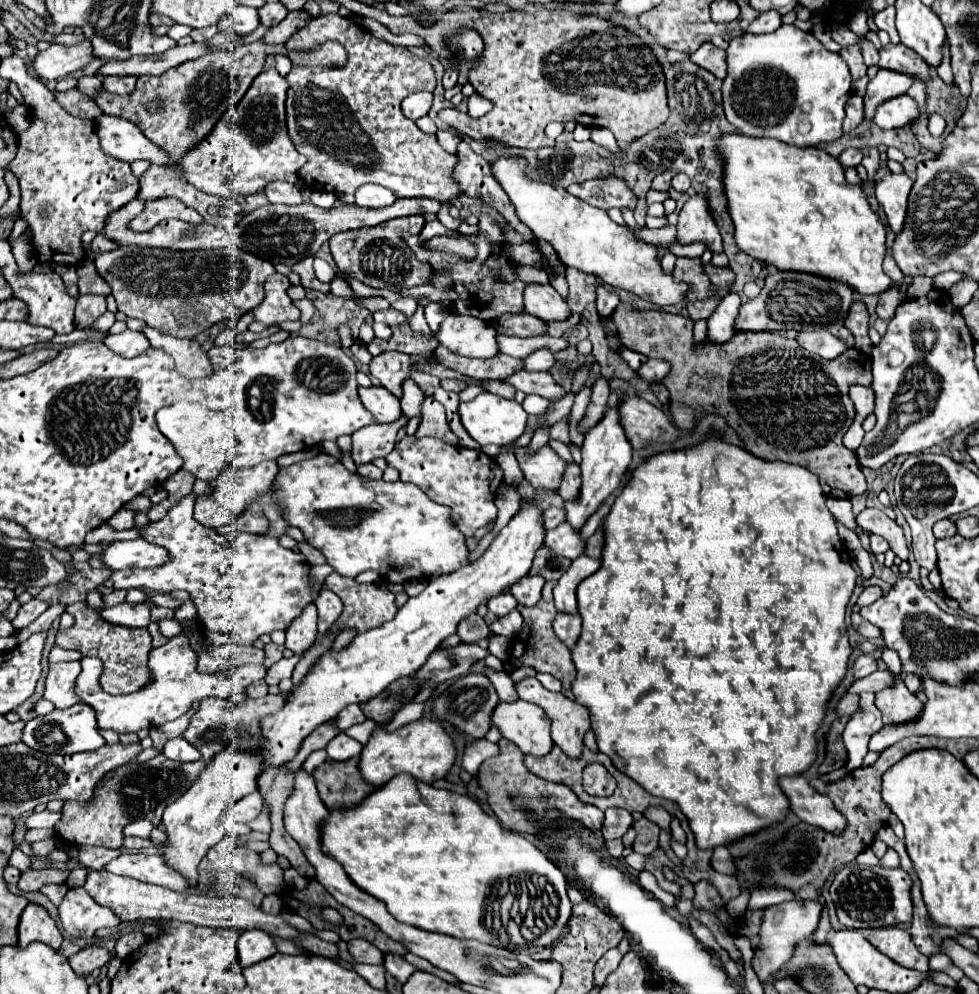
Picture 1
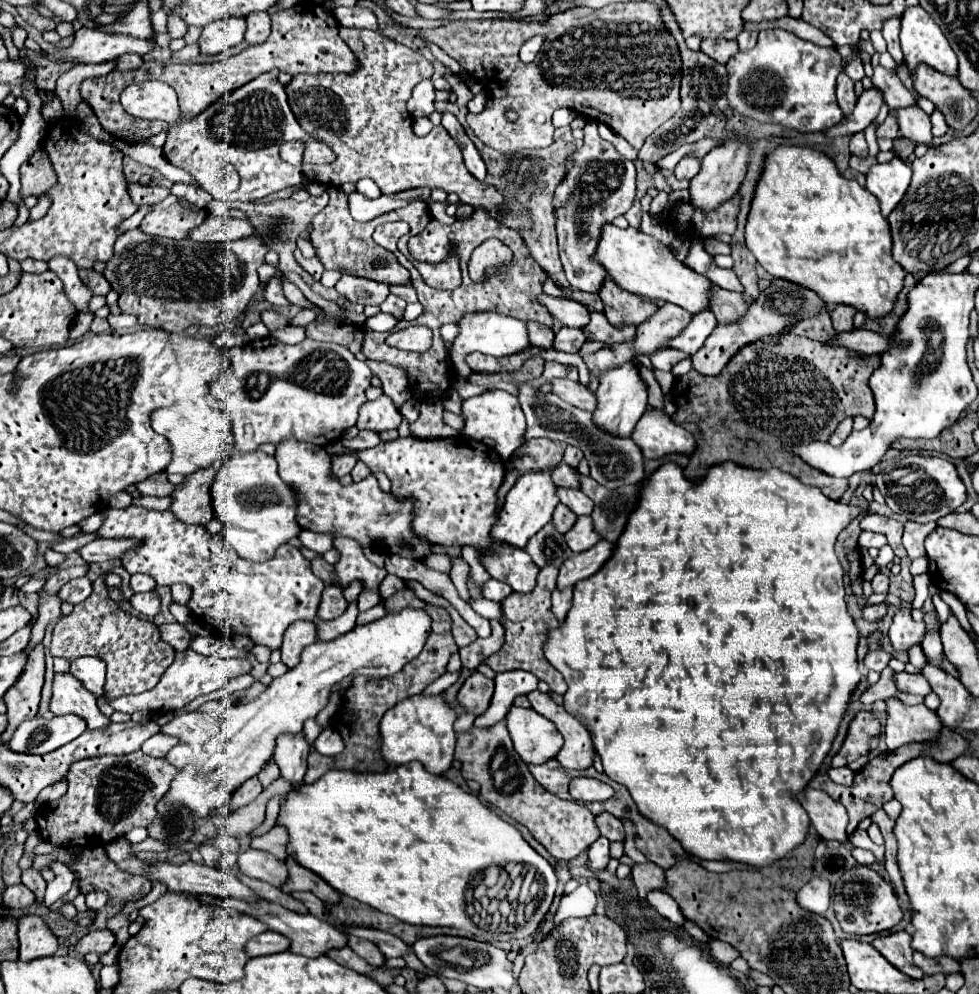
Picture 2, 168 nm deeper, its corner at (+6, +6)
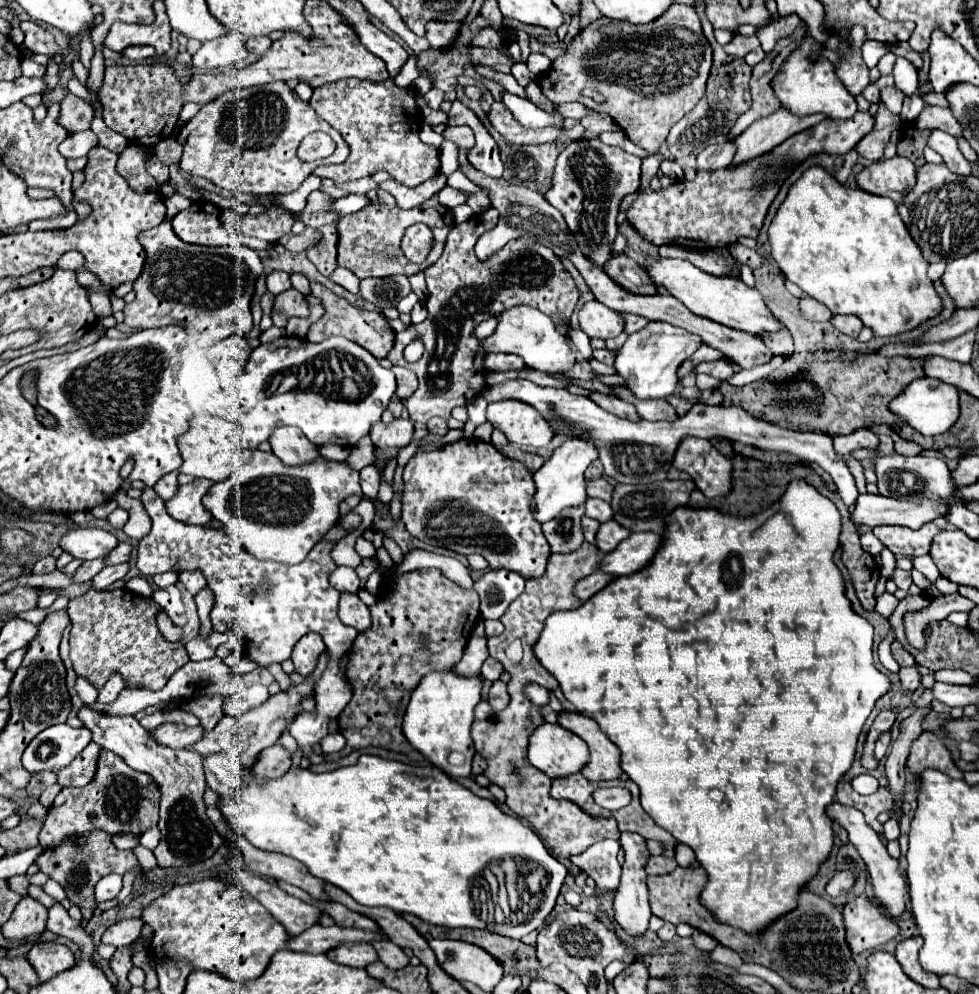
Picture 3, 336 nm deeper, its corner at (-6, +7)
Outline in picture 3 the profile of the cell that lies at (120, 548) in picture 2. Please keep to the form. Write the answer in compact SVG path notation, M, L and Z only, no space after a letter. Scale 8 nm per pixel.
M77 528L61 538L61 548L79 560L103 558L113 550L113 546L117 546L113 534L103 528Z

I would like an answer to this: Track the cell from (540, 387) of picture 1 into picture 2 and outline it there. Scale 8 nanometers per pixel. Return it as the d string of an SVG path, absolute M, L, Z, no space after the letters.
M553 379L551 385L553 385L553 393L559 395L563 401L571 403L573 407L579 407L583 411L597 409L597 397L589 387L569 381L569 379Z

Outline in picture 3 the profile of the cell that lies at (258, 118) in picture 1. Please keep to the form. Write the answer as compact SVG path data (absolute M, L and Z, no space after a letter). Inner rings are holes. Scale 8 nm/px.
M271 82L225 92L217 100L205 104L181 128L177 142L183 146L183 162L179 168L183 168L187 174L207 178L225 190L253 194L293 192L319 165L341 164L349 156L349 146L343 136L321 120L287 82ZM311 132L327 132L337 148L323 160L301 162L295 152L303 136Z

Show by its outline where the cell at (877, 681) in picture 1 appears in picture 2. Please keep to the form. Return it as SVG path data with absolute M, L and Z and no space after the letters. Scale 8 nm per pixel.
M897 673L895 675L895 685L899 691L907 691L907 693L917 693L921 697L931 693L931 685L927 683L927 679L923 675L911 675L911 673Z

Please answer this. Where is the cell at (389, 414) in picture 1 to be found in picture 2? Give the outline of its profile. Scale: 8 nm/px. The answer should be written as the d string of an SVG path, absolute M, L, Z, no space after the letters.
M381 395L375 401L367 401L359 409L359 419L355 423L357 429L367 429L375 433L399 429L399 425L401 425L401 413L397 407L393 407L391 399L385 399L385 395Z

